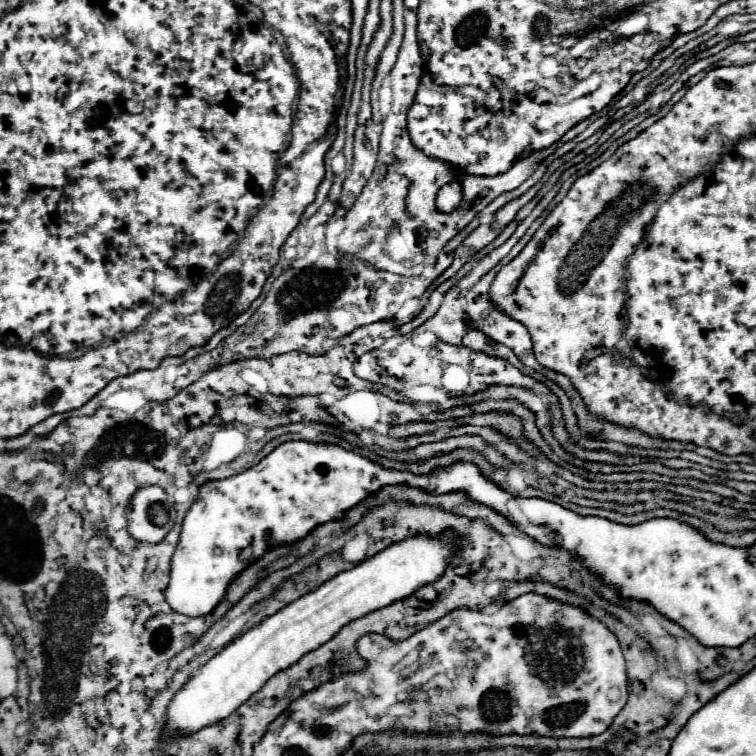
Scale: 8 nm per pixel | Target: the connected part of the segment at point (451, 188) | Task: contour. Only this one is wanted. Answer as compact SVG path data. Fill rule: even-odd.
M450 181L450 185L444 185L438 191L436 197L436 207L444 213L454 211L462 201L462 185L458 185L458 181Z

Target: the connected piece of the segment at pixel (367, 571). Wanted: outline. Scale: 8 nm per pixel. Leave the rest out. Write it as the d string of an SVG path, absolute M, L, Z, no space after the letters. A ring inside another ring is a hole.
M450 533L442 535L440 539L416 535L412 539L390 545L374 557L358 563L350 571L338 573L318 589L302 595L278 613L266 617L262 623L234 639L200 671L196 671L194 677L190 677L184 689L168 705L168 727L164 729L164 737L176 731L188 735L226 719L232 711L246 703L272 675L294 665L302 655L318 649L318 645L330 641L330 637L334 637L350 621L386 607L398 599L404 599L418 587L436 581L448 565L452 553L454 545Z

